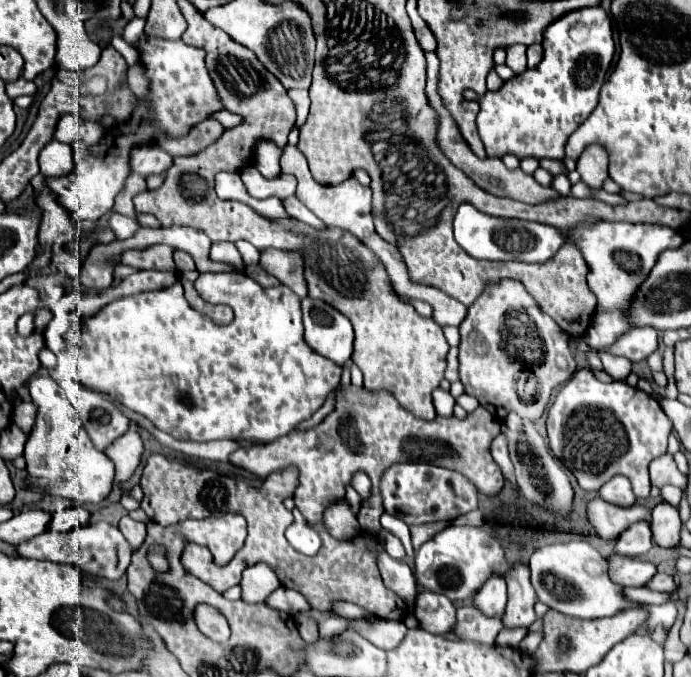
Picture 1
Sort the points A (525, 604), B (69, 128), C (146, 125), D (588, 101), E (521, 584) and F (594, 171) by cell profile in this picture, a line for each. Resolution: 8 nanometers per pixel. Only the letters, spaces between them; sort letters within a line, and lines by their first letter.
A E
B
C
D
F

